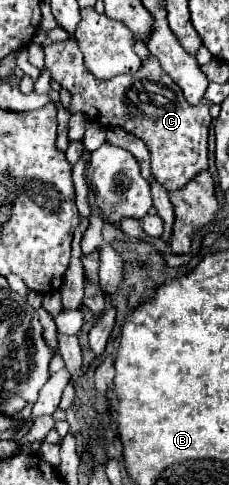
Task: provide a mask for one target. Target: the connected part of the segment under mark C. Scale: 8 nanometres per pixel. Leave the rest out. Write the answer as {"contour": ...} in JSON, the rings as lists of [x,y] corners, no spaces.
{"contour":[[[76,40],[52,42],[42,46],[46,56],[46,68],[52,78],[72,94],[70,114],[82,112],[92,122],[98,122],[106,130],[124,128],[136,138],[144,140],[152,154],[152,174],[166,190],[186,186],[194,174],[208,168],[208,130],[212,116],[206,104],[188,104],[182,98],[182,90],[174,86],[154,56],[142,64],[136,74],[120,74],[110,80],[96,80],[84,66]]]}

